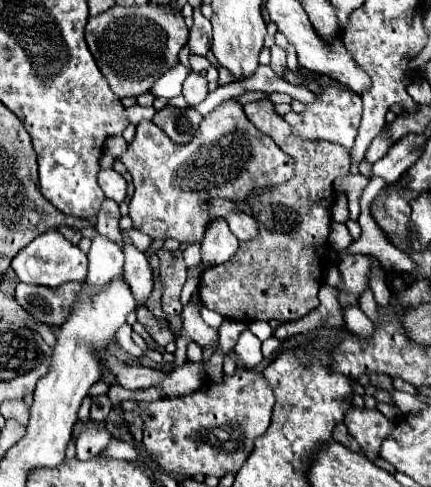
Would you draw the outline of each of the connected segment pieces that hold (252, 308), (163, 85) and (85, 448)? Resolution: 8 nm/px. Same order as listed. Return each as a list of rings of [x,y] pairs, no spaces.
[[[268,99],[246,103],[244,111],[264,135],[276,141],[284,153],[294,157],[296,173],[288,183],[266,189],[248,201],[260,223],[260,237],[240,243],[238,253],[230,261],[204,269],[198,293],[202,305],[220,313],[224,319],[244,323],[254,319],[276,319],[280,323],[296,321],[320,305],[318,289],[324,281],[324,259],[316,255],[316,247],[322,247],[328,241],[334,203],[332,181],[350,171],[350,155],[342,145],[294,137],[292,127],[274,111],[274,103]]]
[[[178,63],[178,65],[174,65],[174,69],[168,69],[168,71],[154,83],[154,87],[152,87],[150,91],[152,91],[156,97],[172,99],[172,97],[180,95],[182,83],[184,83],[184,79],[186,79],[188,73],[190,73],[188,67],[182,65],[182,63]]]
[[[86,427],[78,439],[76,439],[76,457],[80,461],[88,461],[90,457],[96,457],[110,441],[110,431],[106,429],[96,429],[96,427]]]

